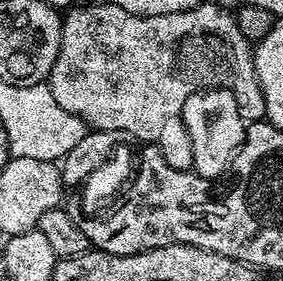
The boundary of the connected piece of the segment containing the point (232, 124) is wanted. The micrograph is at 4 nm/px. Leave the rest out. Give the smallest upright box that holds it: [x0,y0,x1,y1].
[179,87,246,178]

